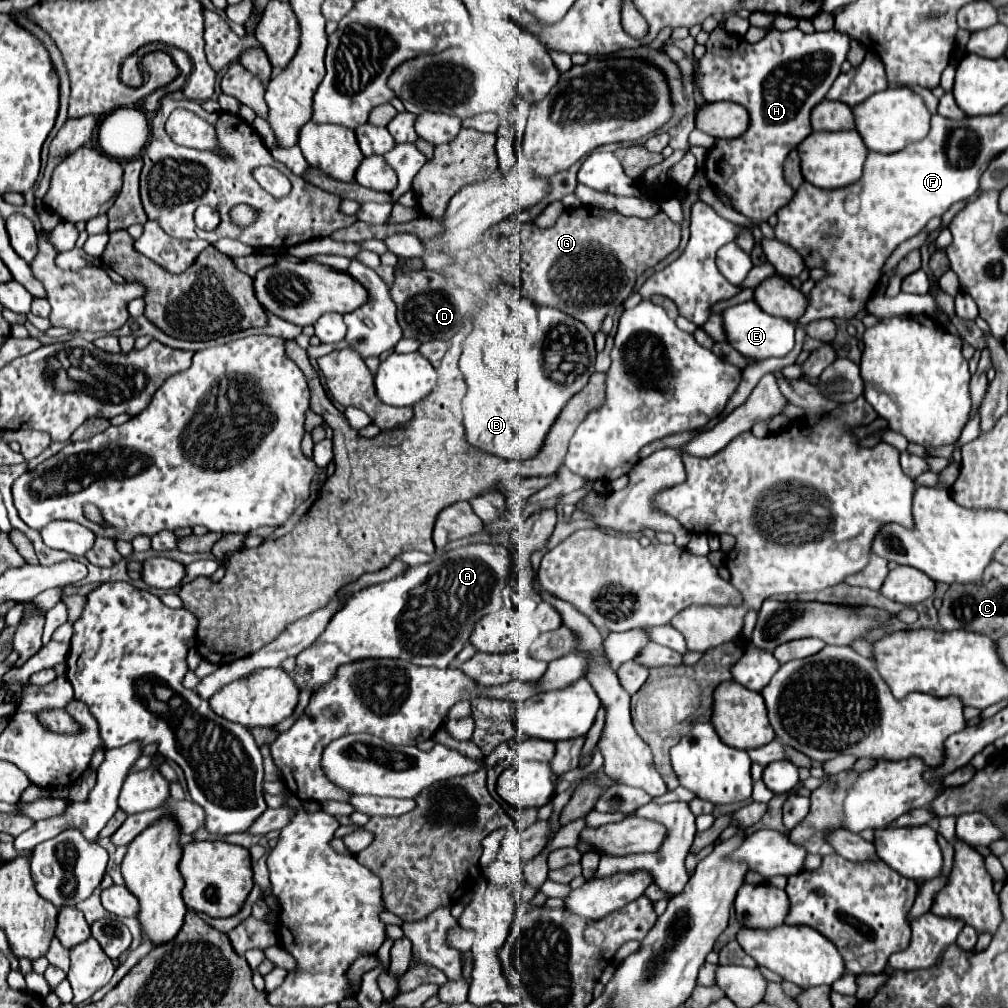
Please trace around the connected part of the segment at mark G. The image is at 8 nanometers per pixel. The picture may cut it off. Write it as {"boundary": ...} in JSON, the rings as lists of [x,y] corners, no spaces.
{"boundary":[[[580,205],[564,209],[558,221],[548,229],[524,223],[520,237],[522,237],[522,295],[536,305],[548,305],[558,311],[564,311],[566,315],[584,323],[592,333],[598,333],[604,317],[630,297],[636,279],[678,247],[680,225],[670,221],[662,211],[658,211],[652,219],[638,219],[618,215],[616,211],[602,211],[598,207]]]}

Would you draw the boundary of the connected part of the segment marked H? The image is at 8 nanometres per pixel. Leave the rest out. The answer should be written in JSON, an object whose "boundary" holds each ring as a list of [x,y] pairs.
{"boundary":[[[724,23],[710,33],[706,53],[694,67],[692,83],[708,103],[734,101],[744,105],[750,115],[750,125],[740,137],[718,139],[708,149],[706,179],[730,199],[734,211],[746,215],[756,227],[792,199],[794,189],[784,181],[782,163],[812,133],[810,111],[826,97],[838,77],[840,65],[846,61],[848,43],[850,37],[836,29],[816,31],[812,35],[800,29],[770,29],[758,43],[730,35]]]}

